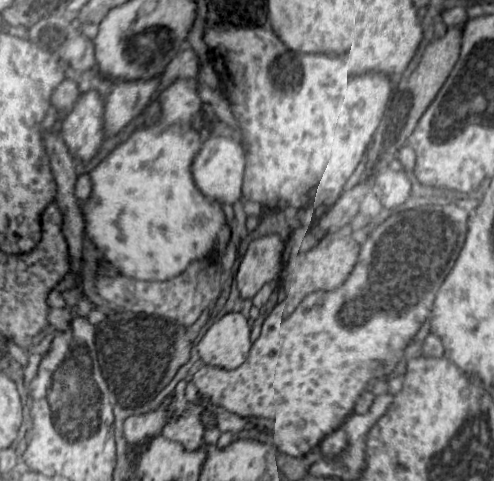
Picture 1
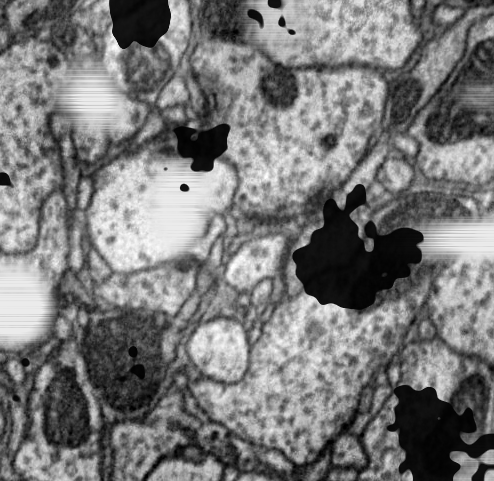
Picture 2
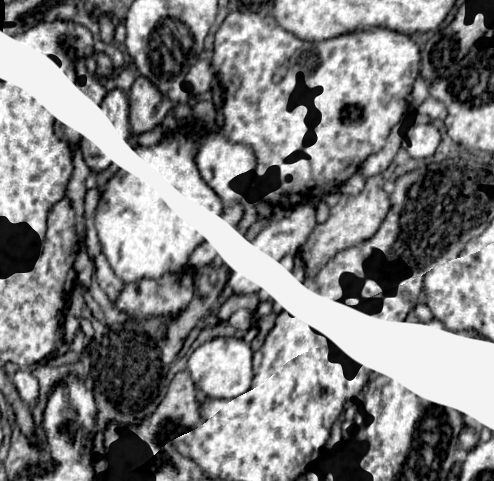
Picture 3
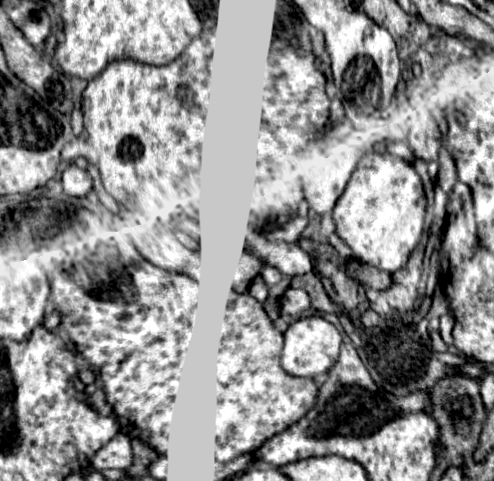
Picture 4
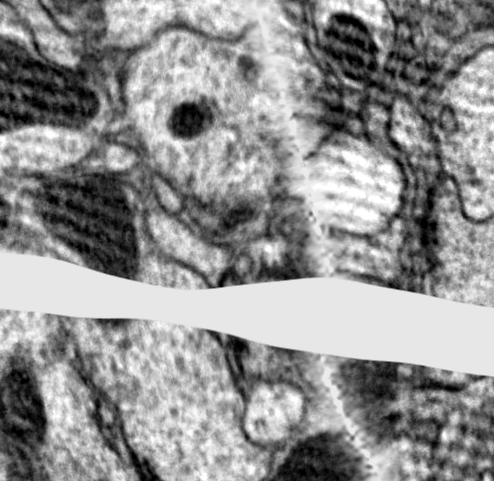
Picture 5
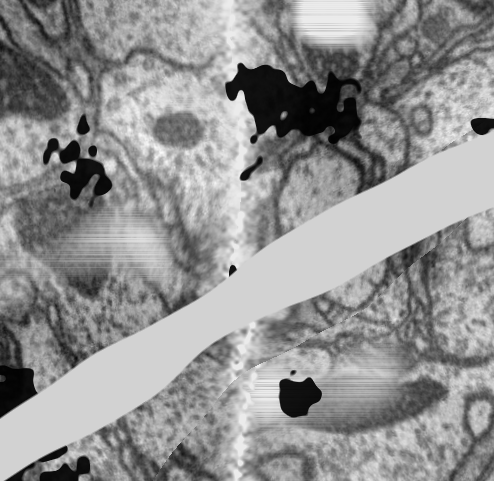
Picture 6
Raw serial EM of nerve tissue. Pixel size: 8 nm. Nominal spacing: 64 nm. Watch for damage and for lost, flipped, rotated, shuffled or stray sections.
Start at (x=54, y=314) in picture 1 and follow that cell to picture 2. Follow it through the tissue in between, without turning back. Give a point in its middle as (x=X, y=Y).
(x=61, y=330)

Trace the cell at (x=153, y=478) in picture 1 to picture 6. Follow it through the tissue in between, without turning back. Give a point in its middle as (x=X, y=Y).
(x=287, y=473)

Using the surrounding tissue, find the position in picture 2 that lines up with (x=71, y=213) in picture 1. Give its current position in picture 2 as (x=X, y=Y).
(x=72, y=206)

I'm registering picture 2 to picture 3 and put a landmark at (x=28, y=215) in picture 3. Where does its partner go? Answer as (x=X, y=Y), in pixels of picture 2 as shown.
(x=20, y=211)

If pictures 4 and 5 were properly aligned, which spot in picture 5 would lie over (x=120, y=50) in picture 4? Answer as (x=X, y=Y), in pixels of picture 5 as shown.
(x=170, y=16)

